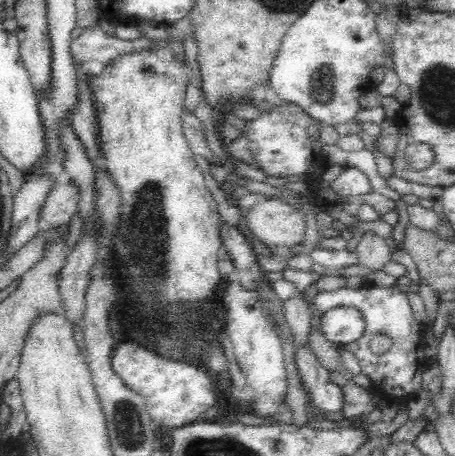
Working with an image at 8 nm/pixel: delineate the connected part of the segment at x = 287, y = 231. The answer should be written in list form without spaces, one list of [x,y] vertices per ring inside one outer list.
[[[261,198],[246,210],[244,217],[250,232],[269,247],[271,245],[293,246],[302,243],[305,219],[300,210],[294,209],[280,199]]]

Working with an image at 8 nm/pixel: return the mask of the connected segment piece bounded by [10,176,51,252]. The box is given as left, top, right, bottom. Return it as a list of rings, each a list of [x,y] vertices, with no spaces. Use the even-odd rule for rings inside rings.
[[[27,178],[20,190],[15,194],[14,203],[14,230],[10,243],[15,248],[15,252],[23,245],[38,229],[38,213],[50,189],[51,180],[47,178]]]

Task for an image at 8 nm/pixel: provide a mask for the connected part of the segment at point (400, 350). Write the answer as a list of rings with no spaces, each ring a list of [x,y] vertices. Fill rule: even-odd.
[[[366,284],[356,289],[343,286],[332,292],[319,292],[314,304],[316,311],[323,313],[333,306],[353,306],[360,310],[365,322],[362,336],[346,344],[345,348],[352,350],[358,358],[361,372],[370,377],[371,382],[375,382],[376,386],[382,386],[384,399],[405,404],[410,394],[422,382],[422,376],[431,364],[431,360],[424,357],[428,345],[425,325],[414,319],[406,293],[396,285],[382,288],[374,284]],[[380,334],[384,338],[390,338],[390,347],[386,352],[372,352],[369,347],[370,340]]]

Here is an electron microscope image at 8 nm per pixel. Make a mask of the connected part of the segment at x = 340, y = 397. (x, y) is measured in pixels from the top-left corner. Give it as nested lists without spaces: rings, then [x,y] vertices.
[[[302,346],[296,352],[300,375],[304,377],[312,397],[328,414],[342,414],[346,410],[344,391],[336,382],[330,381],[328,367],[324,367],[317,356]]]

